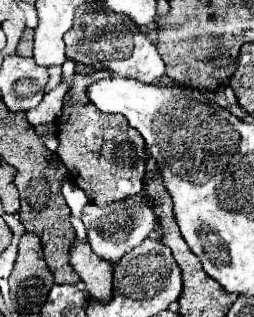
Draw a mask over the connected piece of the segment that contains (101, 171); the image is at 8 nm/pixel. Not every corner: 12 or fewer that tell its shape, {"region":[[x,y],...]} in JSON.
{"region":[[75,72],[57,156],[97,206],[139,194],[143,136],[105,114]]}

